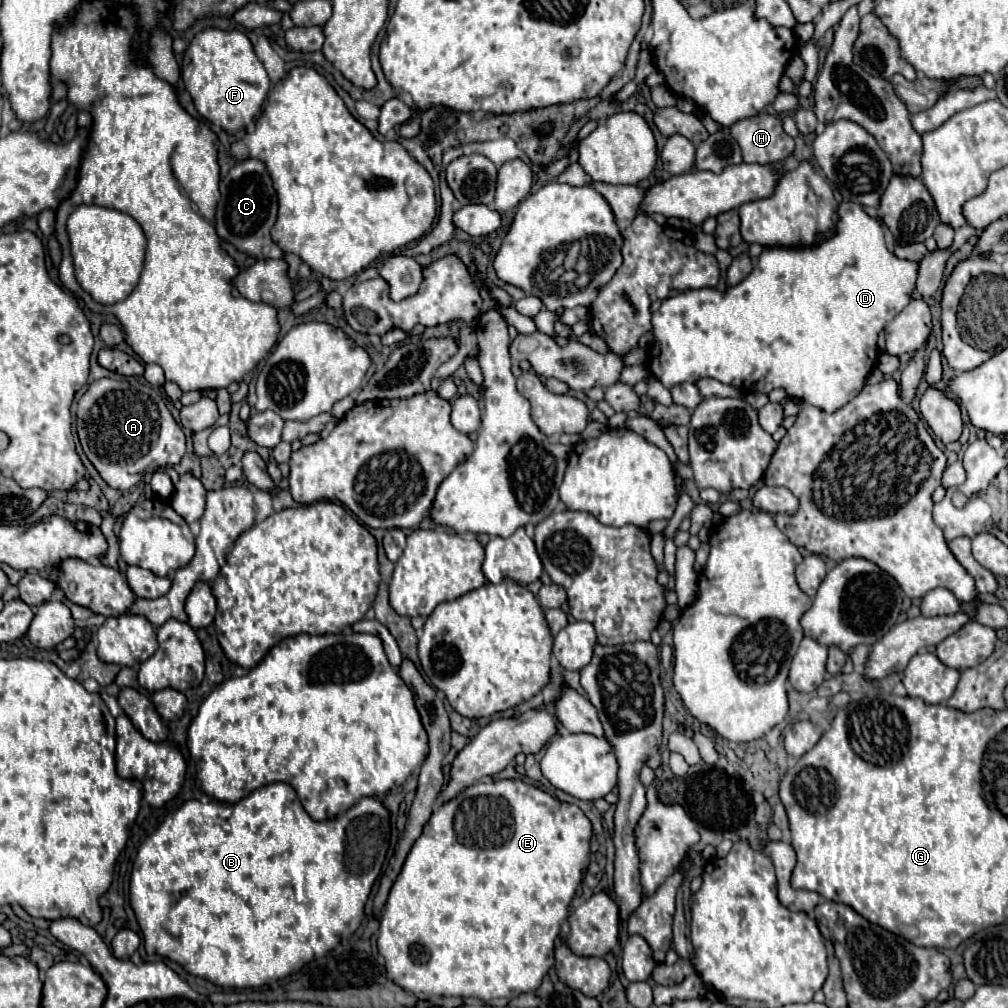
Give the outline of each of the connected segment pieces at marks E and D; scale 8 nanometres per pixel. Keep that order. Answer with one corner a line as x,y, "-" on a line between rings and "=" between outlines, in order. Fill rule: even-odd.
486,780
468,786
462,794
450,802
440,804
430,820
426,822
420,838
414,842
402,872
390,888
390,896
384,906
384,914
378,930
378,952
386,960
386,970
390,980
402,986
406,992
418,998
436,998
436,996
462,996
482,1002
492,1002
498,998
516,998
522,992
534,992
550,966
554,966
554,942
562,930
562,924
568,918
572,898
582,884
582,876
590,864
590,838
592,824
588,816
574,804
560,802
548,792
526,784
524,780
=
844,202
840,204
840,220
838,220
838,232
834,238
820,242
818,246
806,246
806,248
764,248
760,254
754,270
748,274
746,280
742,280
736,286
730,286
726,292
718,292
714,288
702,288
702,290
686,290
680,292
678,296
670,296
660,302
660,308
652,314
652,336
654,336
654,350
650,352
648,358
648,368
650,372
670,390
676,384
684,382
696,382
700,378
716,378
724,384
732,384
742,392
772,392
774,388
784,388
788,396
796,398
798,402
812,404
822,408
824,412
836,412
844,404
848,404
864,386
866,376
876,364
878,358
878,332
890,322
910,300
912,292
916,286
916,276
918,276
918,264
910,260
900,260
896,258
884,242
884,232
878,220
870,218
858,204
854,202

